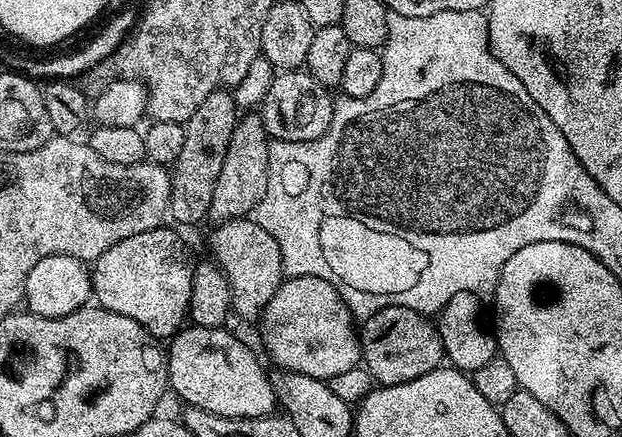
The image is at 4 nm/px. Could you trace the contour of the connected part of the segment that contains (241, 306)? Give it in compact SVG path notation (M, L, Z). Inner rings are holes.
M251 217L231 218L219 223L215 229L211 257L230 284L232 314L240 318L259 319L266 304L270 304L270 296L278 292L286 277L278 240L274 240L274 236L270 236L270 232L266 232L266 228L262 228Z

